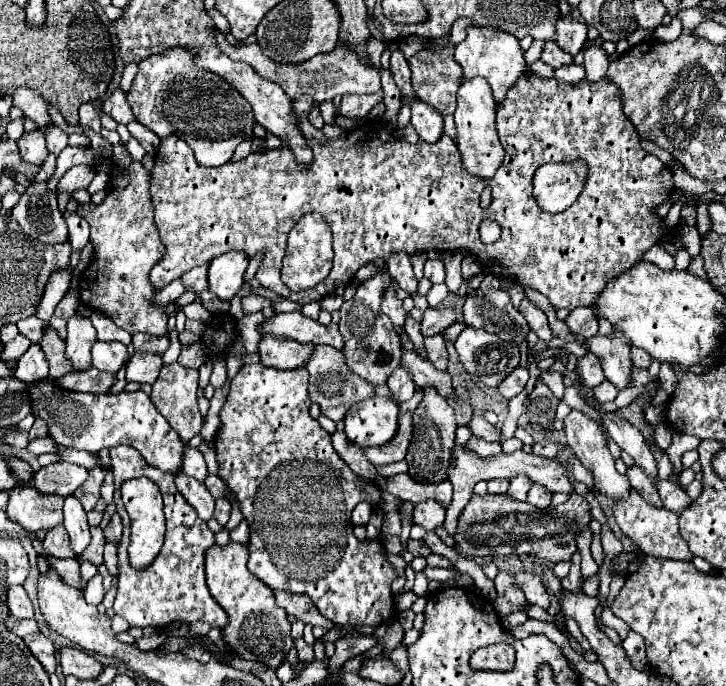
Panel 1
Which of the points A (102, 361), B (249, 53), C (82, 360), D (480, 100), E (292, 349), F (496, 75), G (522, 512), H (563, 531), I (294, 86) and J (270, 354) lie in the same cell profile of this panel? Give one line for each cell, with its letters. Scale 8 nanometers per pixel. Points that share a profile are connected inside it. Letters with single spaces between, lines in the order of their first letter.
A
B I
C
D
E J
F
G H

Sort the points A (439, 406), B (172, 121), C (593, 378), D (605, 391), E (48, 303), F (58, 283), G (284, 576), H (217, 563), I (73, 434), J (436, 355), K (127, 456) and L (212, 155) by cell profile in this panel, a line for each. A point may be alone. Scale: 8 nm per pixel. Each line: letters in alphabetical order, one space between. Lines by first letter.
A
B L
C
D
E F
G
H
I
J
K

